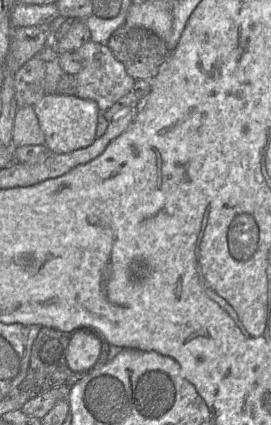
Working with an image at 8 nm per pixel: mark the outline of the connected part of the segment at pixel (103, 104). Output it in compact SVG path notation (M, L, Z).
M89 41L76 51L82 59L82 68L76 74L76 96L94 101L99 110L104 112L133 90L135 80L107 45Z

